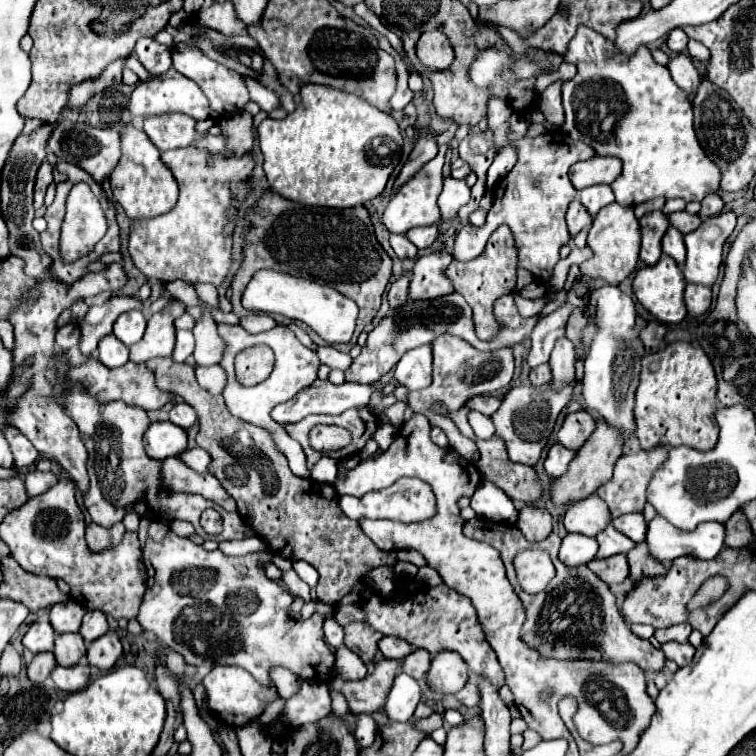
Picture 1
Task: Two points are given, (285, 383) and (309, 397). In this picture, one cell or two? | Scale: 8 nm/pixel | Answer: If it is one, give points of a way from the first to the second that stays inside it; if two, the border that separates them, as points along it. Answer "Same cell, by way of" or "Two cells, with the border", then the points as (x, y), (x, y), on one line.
Two cells, with the border (285, 427), (278, 424), (271, 417), (271, 411), (278, 404), (291, 400), (298, 392), (308, 388), (317, 379)

